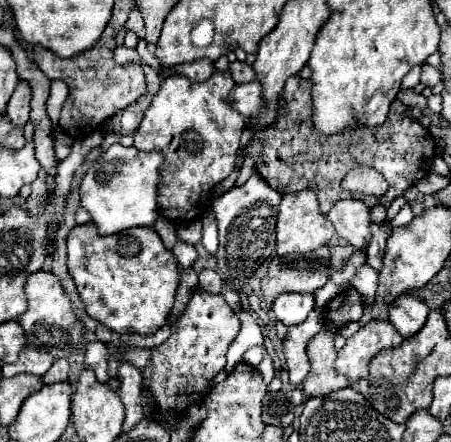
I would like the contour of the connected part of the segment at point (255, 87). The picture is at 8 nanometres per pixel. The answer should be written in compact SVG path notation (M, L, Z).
M258 80L248 82L248 84L236 84L230 96L230 104L234 110L238 110L242 116L252 118L258 116L266 110L266 100L264 100L264 88Z

